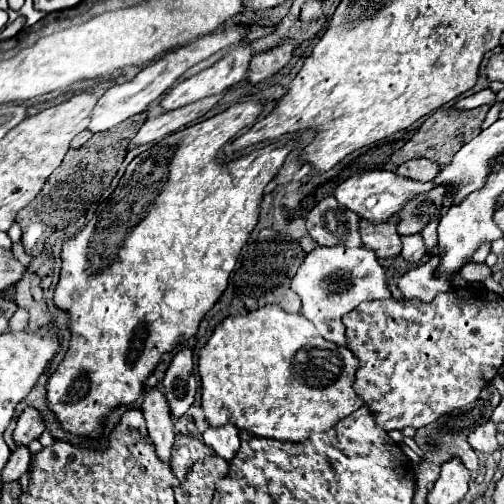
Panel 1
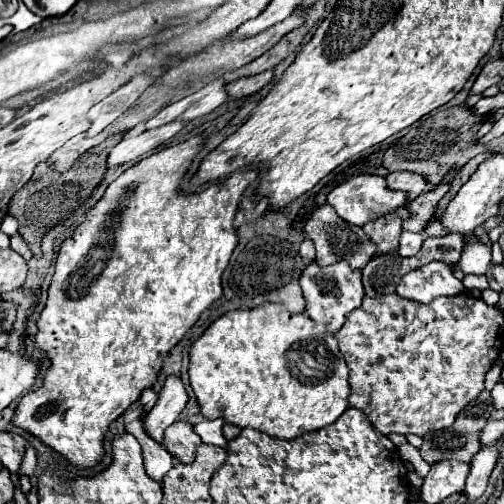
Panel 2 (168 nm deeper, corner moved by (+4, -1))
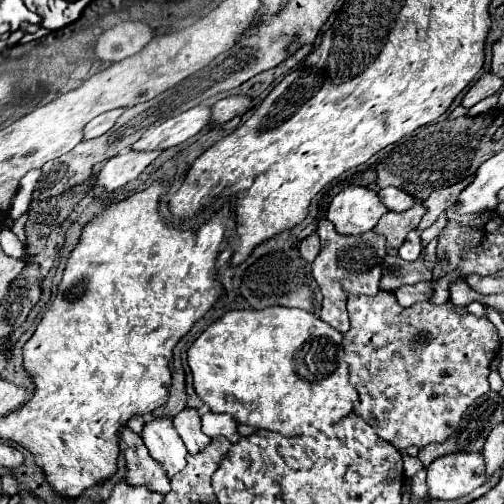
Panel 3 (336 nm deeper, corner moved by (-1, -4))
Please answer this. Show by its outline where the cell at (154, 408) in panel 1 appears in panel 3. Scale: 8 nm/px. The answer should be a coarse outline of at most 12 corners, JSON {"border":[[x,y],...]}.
{"border":[[127,425],[127,481],[167,493],[169,477]]}

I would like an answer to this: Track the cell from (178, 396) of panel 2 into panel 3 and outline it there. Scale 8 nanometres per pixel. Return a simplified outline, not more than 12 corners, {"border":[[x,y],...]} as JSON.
{"border":[[171,417],[147,421],[141,431],[151,457],[169,477],[185,467],[187,449]]}

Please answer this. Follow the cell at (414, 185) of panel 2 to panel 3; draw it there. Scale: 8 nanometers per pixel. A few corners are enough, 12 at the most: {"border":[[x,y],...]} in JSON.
{"border":[[397,187],[379,191],[389,211],[407,211],[415,197]]}

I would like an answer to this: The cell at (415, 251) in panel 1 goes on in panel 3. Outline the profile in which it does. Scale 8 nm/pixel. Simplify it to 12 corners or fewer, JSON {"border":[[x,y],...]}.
{"border":[[411,231],[399,247],[399,257],[415,261],[421,255],[419,231]]}

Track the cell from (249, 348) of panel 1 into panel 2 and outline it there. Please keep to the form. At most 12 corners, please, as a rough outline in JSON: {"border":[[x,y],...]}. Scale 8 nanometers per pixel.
{"border":[[282,304],[190,348],[204,418],[308,438],[348,408],[332,334]]}

